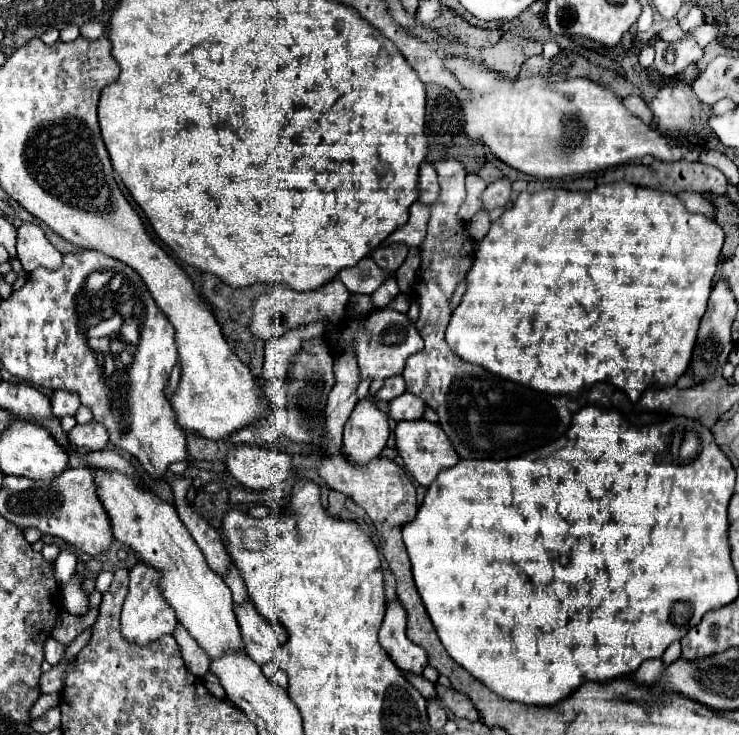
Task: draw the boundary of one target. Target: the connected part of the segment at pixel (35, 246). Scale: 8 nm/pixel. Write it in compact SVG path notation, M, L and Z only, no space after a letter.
M23 222L23 226L17 230L17 256L19 262L25 264L27 272L33 272L35 268L61 268L59 250L49 244L43 230L33 222Z

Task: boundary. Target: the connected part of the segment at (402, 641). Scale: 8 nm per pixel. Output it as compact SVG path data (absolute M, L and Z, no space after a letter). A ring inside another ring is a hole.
M399 600L387 602L387 614L383 622L389 622L379 630L379 642L387 650L389 658L401 668L403 672L413 672L421 674L423 668L427 666L427 654L421 646L411 642L405 634L405 610Z

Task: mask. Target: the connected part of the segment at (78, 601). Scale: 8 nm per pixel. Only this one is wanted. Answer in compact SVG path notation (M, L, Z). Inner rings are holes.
M75 574L75 576L69 580L69 584L63 588L61 598L63 598L63 606L65 606L67 612L77 614L77 616L87 612L87 606L89 606L87 594L83 594L83 590L81 590L81 578L79 578L77 574Z

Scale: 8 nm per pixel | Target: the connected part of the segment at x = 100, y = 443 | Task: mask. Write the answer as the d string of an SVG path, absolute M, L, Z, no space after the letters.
M89 422L89 424L83 424L83 426L77 424L67 436L69 436L69 442L75 448L89 448L85 452L103 450L107 446L107 442L109 442L107 430L97 422Z

